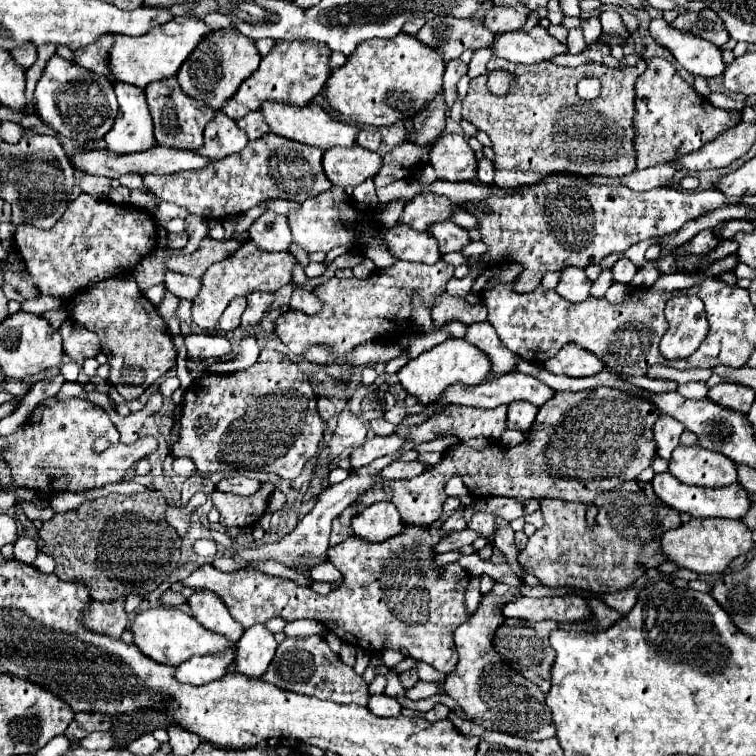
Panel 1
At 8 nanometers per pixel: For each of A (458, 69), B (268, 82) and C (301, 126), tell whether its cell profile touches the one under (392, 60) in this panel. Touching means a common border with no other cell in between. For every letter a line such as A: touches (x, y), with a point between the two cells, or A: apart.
A: touches (443, 78)
B: touches (326, 82)
C: touches (353, 123)

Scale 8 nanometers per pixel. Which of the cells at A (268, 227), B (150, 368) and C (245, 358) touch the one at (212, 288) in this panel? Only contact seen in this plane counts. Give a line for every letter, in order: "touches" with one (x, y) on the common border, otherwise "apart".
A: touches (256, 244)
B: apart
C: apart

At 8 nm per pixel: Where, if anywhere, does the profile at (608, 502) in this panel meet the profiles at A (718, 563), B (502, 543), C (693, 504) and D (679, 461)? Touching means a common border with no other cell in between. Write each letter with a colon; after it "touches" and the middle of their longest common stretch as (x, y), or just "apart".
A: touches (660, 541)
B: touches (518, 560)
C: touches (661, 499)
D: apart

